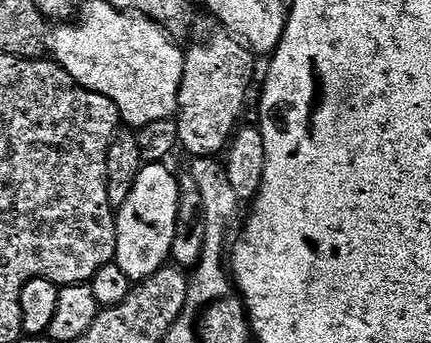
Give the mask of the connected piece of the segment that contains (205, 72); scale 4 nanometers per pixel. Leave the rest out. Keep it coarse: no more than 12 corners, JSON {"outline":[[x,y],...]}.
{"outline":[[232,33],[184,50],[175,120],[193,159],[226,152],[253,81]]}

